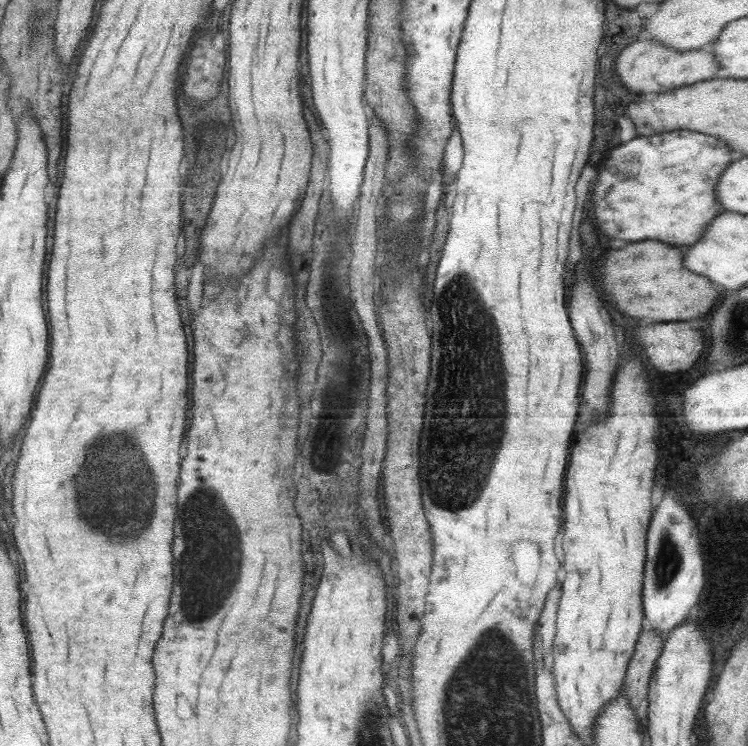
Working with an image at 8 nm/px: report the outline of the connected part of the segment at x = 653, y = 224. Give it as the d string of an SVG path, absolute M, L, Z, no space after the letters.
M678 130L634 138L610 152L608 166L616 166L616 172L606 172L606 168L602 168L598 174L590 200L594 204L592 212L596 226L602 234L610 238L630 242L662 238L662 242L666 244L694 244L704 234L708 222L718 215L720 204L716 202L714 186L718 182L718 176L730 162L732 158L726 144L722 140L716 140L714 144L714 136L704 136L700 132Z

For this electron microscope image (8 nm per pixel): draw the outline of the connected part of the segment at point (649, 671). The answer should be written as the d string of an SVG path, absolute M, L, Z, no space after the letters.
M652 629L640 632L624 681L624 694L628 696L632 710L640 718L641 726L646 728L649 726L649 684L654 674L656 660L662 652L664 640L662 634Z

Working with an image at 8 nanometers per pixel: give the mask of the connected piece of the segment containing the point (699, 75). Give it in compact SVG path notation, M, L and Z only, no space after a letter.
M654 40L634 42L628 48L624 48L616 59L616 74L618 74L618 80L628 90L638 92L638 94L640 92L658 92L660 94L660 92L668 92L672 88L710 80L714 76L722 77L720 64L710 48L708 48L708 52L706 49L680 52L674 48L664 48Z

